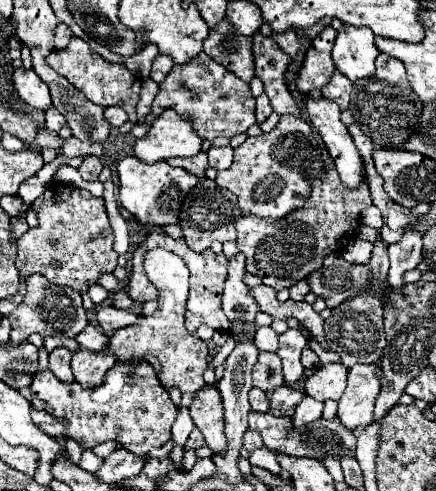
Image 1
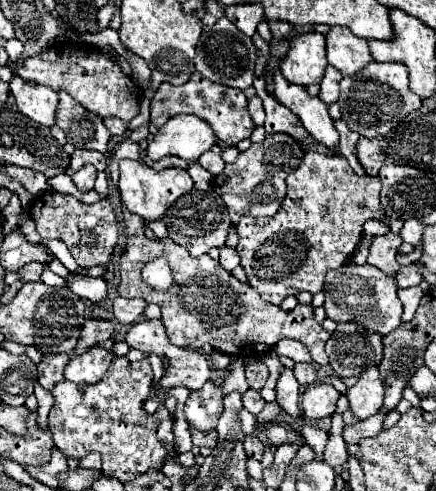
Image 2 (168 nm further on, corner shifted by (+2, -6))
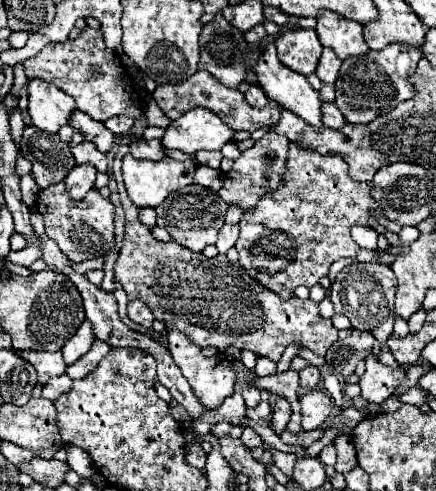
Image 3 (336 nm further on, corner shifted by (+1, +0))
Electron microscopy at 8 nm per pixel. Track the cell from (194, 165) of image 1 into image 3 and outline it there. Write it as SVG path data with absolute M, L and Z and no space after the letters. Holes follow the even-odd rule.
M137 139L137 141L131 141L129 143L129 153L137 159L161 159L165 157L163 153L163 147L159 141L145 141L145 139Z

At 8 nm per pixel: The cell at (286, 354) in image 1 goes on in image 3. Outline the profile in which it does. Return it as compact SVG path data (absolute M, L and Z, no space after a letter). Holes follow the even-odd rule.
M281 397L281 399L277 399L277 401L273 403L271 409L273 409L273 411L271 411L269 427L271 427L277 435L281 435L281 433L287 429L287 423L289 423L289 419L291 419L291 405L289 405L289 401L287 401L285 397Z

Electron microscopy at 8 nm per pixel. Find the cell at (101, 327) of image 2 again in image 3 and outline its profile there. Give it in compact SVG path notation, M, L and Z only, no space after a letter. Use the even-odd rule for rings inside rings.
M87 321L77 329L77 333L63 345L61 353L63 353L63 361L67 365L73 365L81 355L87 353L87 349L93 345L95 337L91 333L91 327L87 325Z

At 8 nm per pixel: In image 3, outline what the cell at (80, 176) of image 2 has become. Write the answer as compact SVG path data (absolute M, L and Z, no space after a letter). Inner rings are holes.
M83 163L83 165L77 165L69 171L69 175L65 177L65 187L67 187L67 193L71 199L79 201L85 197L85 193L93 187L95 183L95 175L97 175L97 169L91 165L91 163Z

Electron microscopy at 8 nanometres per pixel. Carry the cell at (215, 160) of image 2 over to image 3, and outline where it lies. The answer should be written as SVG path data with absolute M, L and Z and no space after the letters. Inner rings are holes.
M199 151L199 153L195 153L195 161L199 165L207 165L211 169L219 169L221 159L223 159L221 151Z

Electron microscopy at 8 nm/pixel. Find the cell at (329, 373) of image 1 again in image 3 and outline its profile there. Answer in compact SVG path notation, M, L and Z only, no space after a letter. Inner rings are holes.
M313 389L313 391L305 393L299 399L299 403L301 403L301 427L303 427L303 431L319 429L331 417L331 411L333 411L331 397L321 389Z

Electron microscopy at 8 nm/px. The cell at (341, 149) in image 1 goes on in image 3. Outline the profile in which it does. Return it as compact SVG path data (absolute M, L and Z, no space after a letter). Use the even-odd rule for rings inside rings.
M269 43L259 61L255 63L253 67L255 75L257 75L257 81L259 81L259 87L263 89L263 93L273 99L275 103L279 103L283 109L289 109L293 111L295 115L299 115L301 119L305 119L309 125L313 125L315 129L321 127L321 99L319 99L319 93L309 85L309 81L305 79L305 75L285 67L279 59L277 59L277 51L275 51L275 45Z

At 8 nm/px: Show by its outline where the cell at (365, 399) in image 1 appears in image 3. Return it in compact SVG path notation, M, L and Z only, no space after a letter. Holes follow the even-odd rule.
M369 351L365 357L365 375L359 379L361 397L369 403L383 403L387 397L395 393L395 389L405 381L405 369L393 369L381 365L373 353Z

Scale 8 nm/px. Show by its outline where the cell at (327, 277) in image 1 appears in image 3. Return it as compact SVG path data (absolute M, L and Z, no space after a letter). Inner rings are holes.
M351 263L343 271L337 273L335 283L331 285L331 301L335 305L335 311L349 317L353 329L357 331L369 331L377 337L379 343L385 343L385 339L393 331L395 311L393 311L393 299L395 299L395 273L389 265L383 263Z

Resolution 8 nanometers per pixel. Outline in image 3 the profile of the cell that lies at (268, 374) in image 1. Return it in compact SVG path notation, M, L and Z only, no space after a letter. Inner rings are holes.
M261 359L257 361L257 367L255 367L255 375L257 377L267 377L267 375L273 375L277 373L277 365L273 361L267 361L267 359Z

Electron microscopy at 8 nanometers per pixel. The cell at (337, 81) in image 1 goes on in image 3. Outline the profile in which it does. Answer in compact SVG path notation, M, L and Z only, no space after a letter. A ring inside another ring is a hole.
M323 49L321 61L319 61L315 73L317 73L317 77L319 77L323 83L333 83L333 81L337 79L339 65L341 65L341 61L337 59L337 55L335 55L331 49Z

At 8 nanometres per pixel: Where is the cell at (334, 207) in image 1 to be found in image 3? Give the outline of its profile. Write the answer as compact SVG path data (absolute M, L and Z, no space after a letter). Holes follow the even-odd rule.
M289 143L289 155L279 189L267 191L253 209L243 213L239 221L241 233L235 245L239 251L239 263L255 281L275 291L281 299L291 299L299 285L313 287L319 283L319 279L329 273L333 261L355 257L359 245L351 239L349 229L355 223L367 225L369 211L377 211L377 217L383 217L383 211L379 211L371 197L369 183L351 181L351 177L347 177L347 163L339 155L319 155L297 143Z

